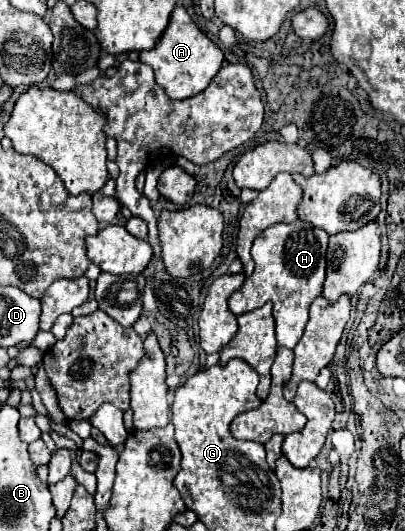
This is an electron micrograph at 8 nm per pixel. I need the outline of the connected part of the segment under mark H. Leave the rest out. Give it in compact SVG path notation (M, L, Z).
M303 220L269 226L253 242L251 256L255 260L255 272L229 298L229 310L239 316L263 306L263 302L273 302L275 320L279 322L279 346L293 348L303 336L311 302L323 292L327 238L329 234L325 230L315 228Z

